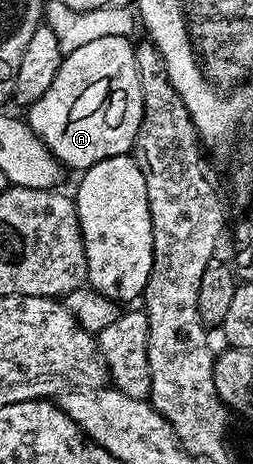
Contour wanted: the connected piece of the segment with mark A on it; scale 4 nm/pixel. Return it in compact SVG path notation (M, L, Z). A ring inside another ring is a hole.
M101 36L101 40L93 40L82 48L77 48L77 52L64 57L61 68L57 68L53 84L49 84L49 89L45 91L45 96L26 107L27 125L68 171L82 172L101 160L109 160L122 154L130 155L134 151L135 137L141 128L143 115L135 47L136 43L125 36Z

